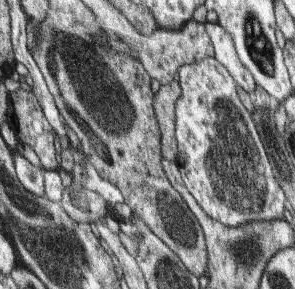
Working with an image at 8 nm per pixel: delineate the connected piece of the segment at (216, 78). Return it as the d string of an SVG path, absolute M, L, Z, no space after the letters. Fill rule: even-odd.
M214 56L204 57L193 64L180 66L177 74L179 74L181 97L175 105L175 136L177 136L175 140L177 140L177 148L179 148L179 158L181 158L179 168L183 168L183 172L181 172L183 182L194 200L198 202L199 207L211 219L230 228L242 226L251 221L251 218L247 218L247 214L243 214L243 212L233 212L217 198L213 182L211 182L211 178L207 174L207 166L205 166L207 154L211 150L207 116L213 114L213 106L219 104L219 100L232 100L236 104L239 103L237 84L229 71Z

